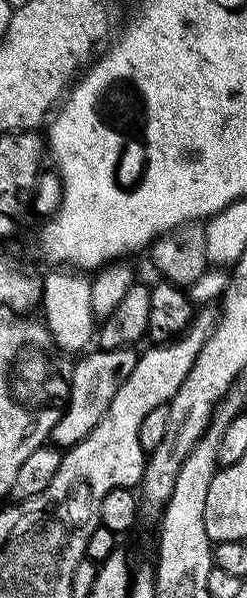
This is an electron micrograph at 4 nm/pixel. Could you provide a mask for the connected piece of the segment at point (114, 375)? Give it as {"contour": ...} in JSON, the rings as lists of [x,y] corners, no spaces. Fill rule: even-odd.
{"contour":[[[90,349],[82,353],[72,363],[69,371],[69,400],[61,412],[61,418],[55,424],[51,435],[52,445],[68,448],[79,444],[103,420],[107,408],[111,408],[111,400],[115,400],[115,392],[123,388],[123,380],[135,372],[139,354],[136,349],[99,350]],[[78,361],[78,362],[77,362]]]}

